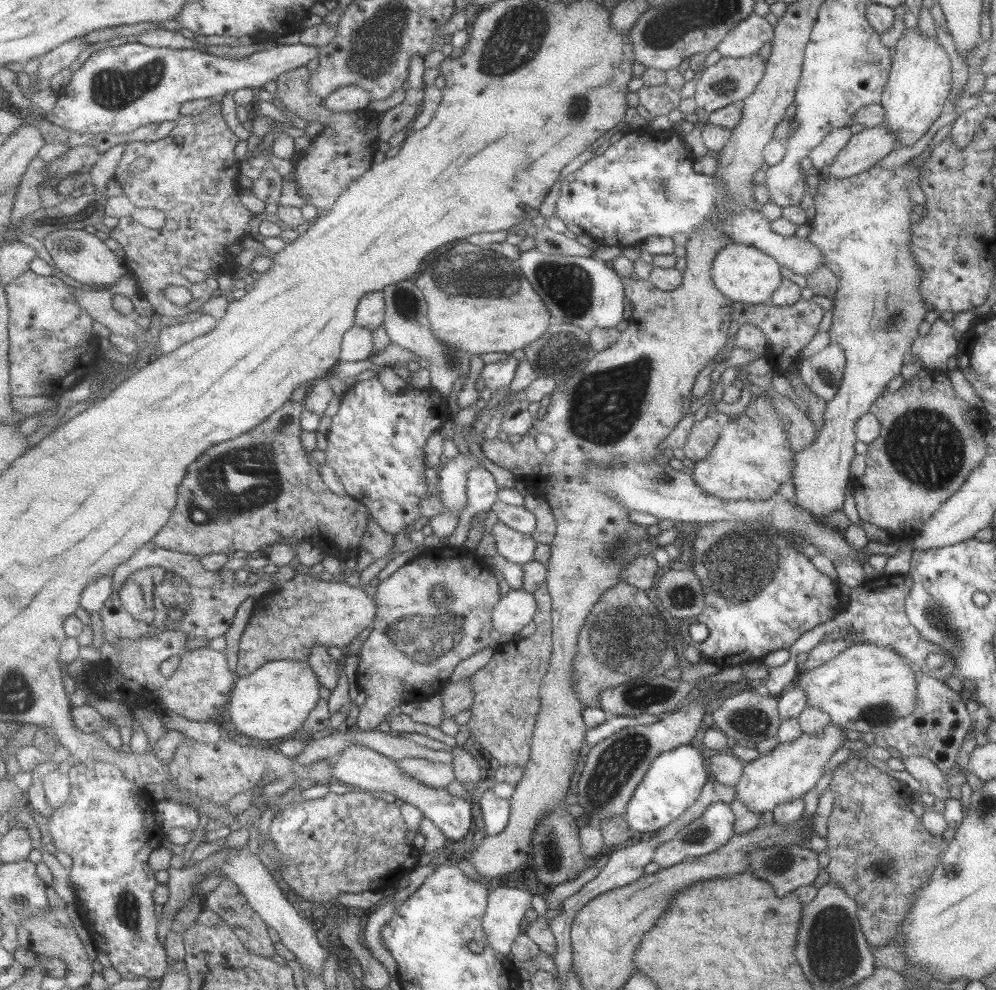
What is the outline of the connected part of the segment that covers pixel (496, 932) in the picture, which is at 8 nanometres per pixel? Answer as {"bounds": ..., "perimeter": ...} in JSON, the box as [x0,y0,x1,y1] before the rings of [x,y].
{"bounds":[484,886,534,956],"perimeter":[[[510,886],[497,887],[491,892],[484,928],[488,932],[488,944],[498,952],[512,956],[512,948],[522,934],[522,923],[528,910],[532,909],[534,895],[528,890]]]}

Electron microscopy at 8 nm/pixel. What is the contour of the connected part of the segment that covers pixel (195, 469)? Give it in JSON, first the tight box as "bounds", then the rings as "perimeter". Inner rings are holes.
{"bounds":[153,402,372,560],"perimeter":[[[291,402],[260,427],[212,448],[210,458],[204,454],[202,460],[192,464],[181,488],[179,507],[153,541],[168,550],[201,557],[238,550],[257,555],[280,538],[308,540],[341,560],[356,554],[364,546],[372,514],[351,495],[335,494],[320,467],[312,465],[303,442],[302,414],[306,409],[304,402]],[[234,450],[243,450],[242,457],[247,458],[226,460],[224,454]]]}

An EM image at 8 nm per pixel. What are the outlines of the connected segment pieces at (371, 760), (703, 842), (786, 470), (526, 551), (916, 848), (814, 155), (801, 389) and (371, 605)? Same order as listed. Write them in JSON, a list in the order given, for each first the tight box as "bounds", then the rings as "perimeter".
[{"bounds":[335,743,474,844],"perimeter":[[[352,743],[344,753],[335,759],[335,785],[347,783],[350,787],[359,786],[366,791],[383,790],[395,794],[400,803],[418,805],[424,815],[434,820],[442,829],[448,841],[465,842],[468,844],[470,830],[474,824],[474,806],[472,798],[464,798],[452,794],[447,787],[436,788],[422,782],[404,772],[398,761],[389,759],[386,755],[375,751],[372,747]]]},{"bounds":[654,801,734,869],"perimeter":[[[716,801],[710,804],[700,818],[690,822],[688,826],[680,828],[675,832],[672,840],[658,846],[654,856],[654,862],[660,865],[661,869],[669,868],[683,862],[686,859],[706,856],[723,848],[734,836],[734,812],[729,803]]]},{"bounds":[691,394,796,501],"perimeter":[[[768,394],[752,400],[746,411],[735,420],[731,419],[722,430],[720,439],[716,442],[714,449],[702,460],[693,463],[691,475],[700,488],[704,488],[706,495],[722,501],[768,501],[779,492],[783,482],[792,477],[794,466],[794,455],[796,452],[790,449],[786,432],[775,414],[773,405]]]},{"bounds":[493,521,539,565],"perimeter":[[[498,521],[493,527],[493,536],[497,541],[498,552],[507,556],[508,560],[522,565],[536,560],[539,543],[532,535],[524,534],[504,521]]]},{"bounds":[828,759,947,950],"perimeter":[[[848,759],[832,773],[832,812],[828,816],[828,874],[831,882],[846,891],[857,905],[857,916],[871,950],[895,942],[902,918],[908,913],[912,900],[928,883],[947,848],[942,835],[934,836],[924,828],[914,812],[913,790],[904,782],[881,772],[868,759]]]},{"bounds":[808,127,852,171],"perimeter":[[[849,127],[836,128],[830,131],[820,141],[820,144],[808,151],[808,157],[814,168],[825,171],[826,168],[830,167],[834,163],[836,155],[844,146],[847,146],[852,135]]]},{"bounds":[732,299,827,431],"perimeter":[[[798,299],[796,303],[788,306],[772,305],[770,303],[762,304],[744,304],[744,302],[734,302],[732,305],[732,320],[738,325],[752,324],[758,326],[764,333],[767,340],[766,358],[774,367],[775,374],[786,377],[790,381],[790,386],[798,398],[804,402],[809,409],[807,416],[814,424],[816,431],[824,425],[825,409],[827,401],[817,396],[812,390],[802,381],[799,367],[802,361],[802,350],[808,346],[808,343],[816,336],[818,326],[824,318],[826,310],[820,307],[820,304],[812,301],[812,299]]]},{"bounds":[237,574,378,677],"perimeter":[[[296,574],[293,579],[282,583],[280,590],[269,591],[256,599],[251,618],[242,634],[237,673],[241,677],[254,674],[274,660],[311,660],[317,646],[339,647],[347,651],[349,646],[378,618],[378,601],[364,588],[350,586],[346,581],[328,582],[319,576]]]}]

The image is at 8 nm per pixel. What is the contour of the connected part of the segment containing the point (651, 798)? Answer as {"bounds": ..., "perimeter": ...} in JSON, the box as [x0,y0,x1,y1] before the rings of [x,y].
{"bounds":[624,744,711,837],"perimeter":[[[692,744],[662,752],[652,760],[647,776],[644,776],[643,782],[636,787],[635,794],[628,803],[624,820],[636,837],[653,835],[674,822],[696,802],[703,787],[710,783],[706,781],[707,778],[711,777],[704,767],[702,753]]]}

